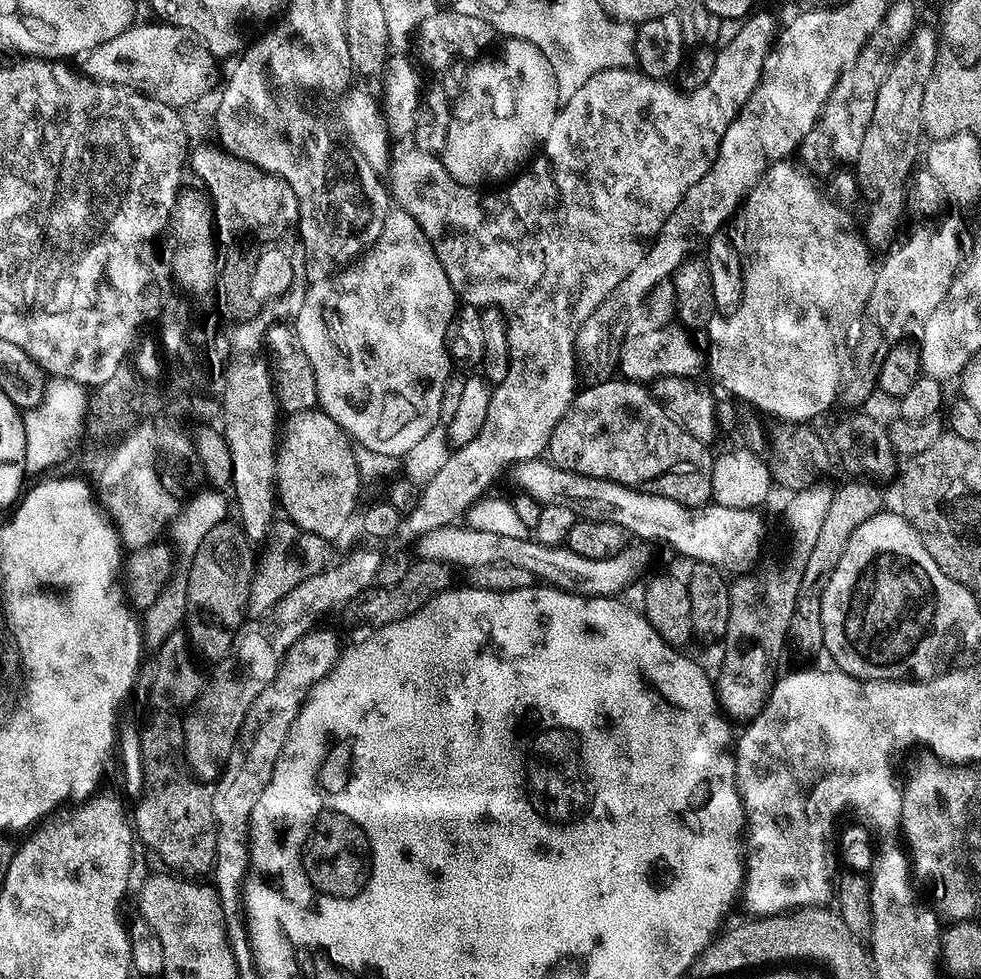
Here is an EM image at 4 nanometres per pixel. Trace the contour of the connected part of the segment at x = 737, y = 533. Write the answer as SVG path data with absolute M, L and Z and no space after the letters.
M547 458L522 461L513 467L511 472L513 482L521 488L519 491L541 506L557 504L568 508L578 518L614 522L625 528L635 539L637 536L640 540L657 540L660 544L670 544L674 551L690 556L690 560L694 562L712 564L729 573L732 571L732 574L740 574L751 569L753 567L751 564L760 554L760 543L764 540L764 524L760 521L761 513L751 508L734 510L730 506L711 502L702 508L687 508L685 504L674 502L674 498L660 496L657 492L640 492L636 488L628 488L613 480L577 476L575 472L567 472L556 467Z

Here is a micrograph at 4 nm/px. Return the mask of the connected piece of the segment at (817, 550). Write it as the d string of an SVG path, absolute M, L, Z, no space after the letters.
M852 482L837 487L832 494L830 510L814 542L814 550L810 550L810 558L806 561L806 570L802 570L802 586L798 586L798 598L794 602L794 614L788 623L788 640L800 652L824 652L824 635L822 634L822 594L826 590L826 582L830 582L830 574L834 574L834 566L838 566L838 558L842 558L842 550L846 550L846 542L850 542L850 534L866 518L881 511L882 494L868 482Z

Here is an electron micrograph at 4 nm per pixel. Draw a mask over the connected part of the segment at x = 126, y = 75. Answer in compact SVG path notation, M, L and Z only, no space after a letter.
M133 23L118 38L110 38L110 42L102 42L102 46L87 53L82 60L83 75L99 84L140 92L177 110L202 99L216 84L217 57L200 41L198 34L182 26L140 23Z

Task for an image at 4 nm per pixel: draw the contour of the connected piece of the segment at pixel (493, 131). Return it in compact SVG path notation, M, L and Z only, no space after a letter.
M508 38L503 43L504 49L493 60L480 58L467 65L464 85L450 104L445 146L439 158L450 178L467 188L496 186L499 180L515 177L550 134L562 103L542 50L525 40Z

